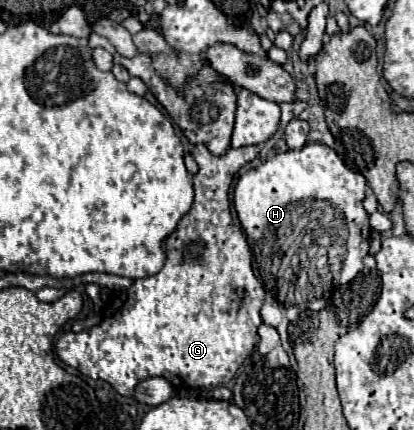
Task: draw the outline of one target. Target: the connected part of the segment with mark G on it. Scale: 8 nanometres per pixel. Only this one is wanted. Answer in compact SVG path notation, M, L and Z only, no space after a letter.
M197 144L191 152L191 156L195 158L197 166L199 166L199 172L193 176L193 186L195 186L195 200L193 200L193 206L191 210L179 220L177 228L165 238L163 246L165 246L165 266L161 268L159 274L153 274L153 276L147 276L147 278L139 278L139 280L133 280L133 284L125 290L125 298L123 298L123 304L121 308L105 318L101 324L89 328L89 330L83 330L83 332L67 332L63 334L57 342L55 342L55 354L67 364L67 366L73 366L77 368L81 374L85 376L91 376L93 380L105 380L109 382L121 396L133 396L135 392L135 386L147 378L155 378L155 376L161 376L165 380L171 382L171 386L175 390L189 390L189 388L215 388L215 386L221 386L225 382L229 382L237 368L243 364L243 360L251 354L251 350L255 348L259 336L257 336L257 328L261 324L261 316L259 316L259 310L265 302L265 290L263 290L263 284L255 278L253 270L251 270L251 250L249 250L249 244L245 240L245 234L241 232L239 226L233 224L233 218L231 218L231 210L229 210L229 188L231 188L231 182L233 182L233 176L239 172L239 168L243 164L247 164L249 160L253 160L257 154L259 154L259 146L247 146L247 148L239 148L239 150L233 150L229 148L225 154L221 156L213 156L203 144Z

